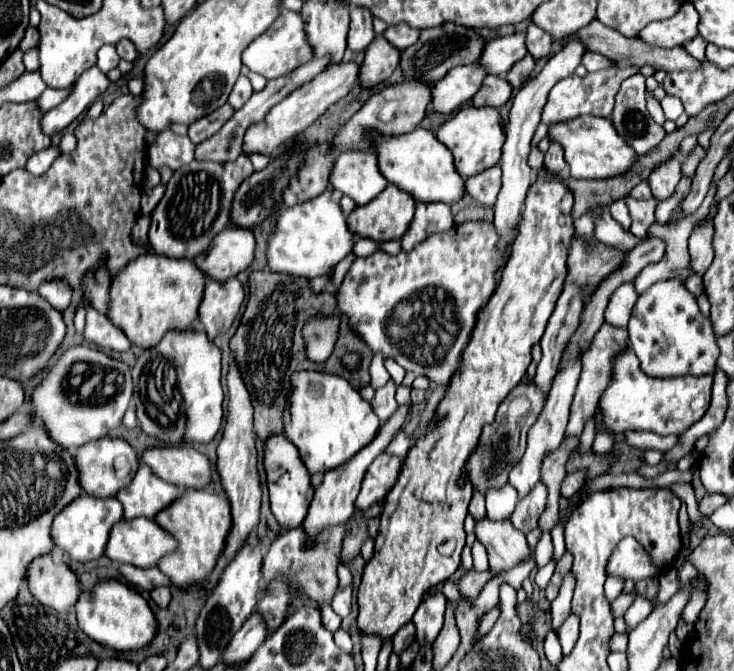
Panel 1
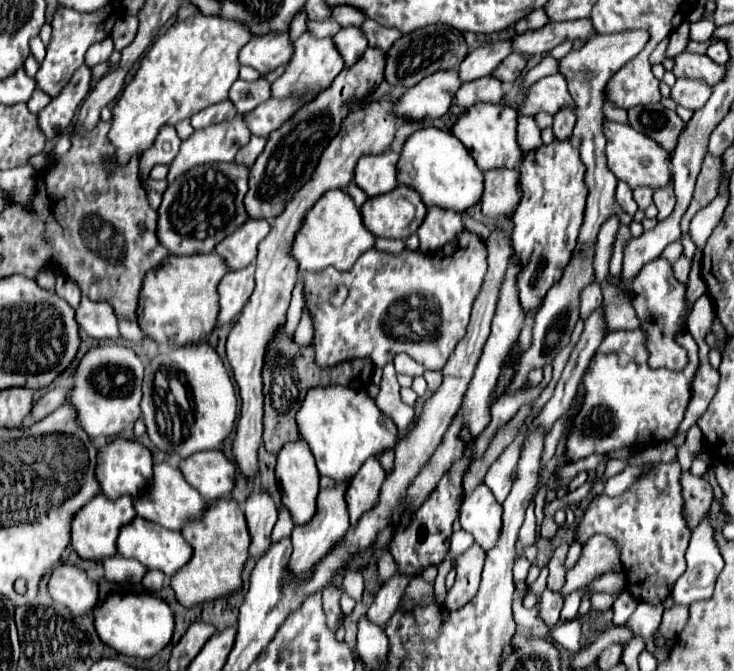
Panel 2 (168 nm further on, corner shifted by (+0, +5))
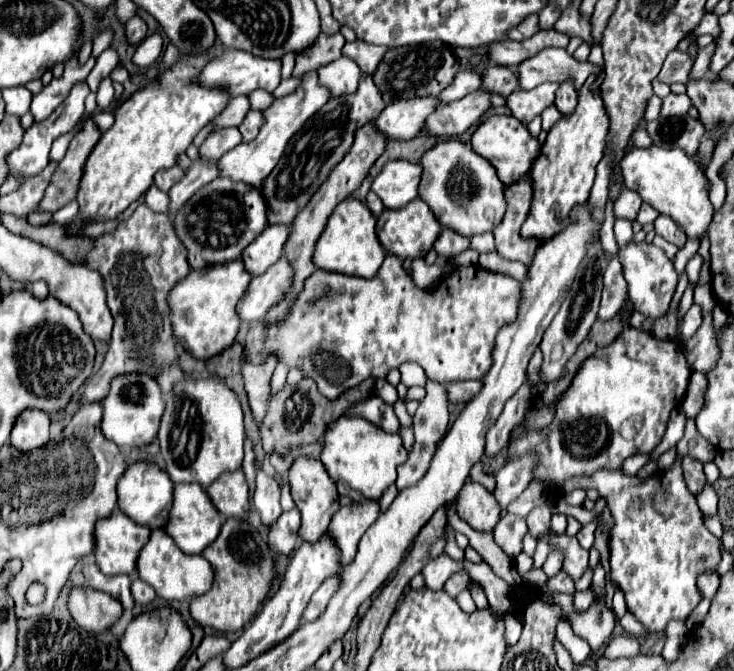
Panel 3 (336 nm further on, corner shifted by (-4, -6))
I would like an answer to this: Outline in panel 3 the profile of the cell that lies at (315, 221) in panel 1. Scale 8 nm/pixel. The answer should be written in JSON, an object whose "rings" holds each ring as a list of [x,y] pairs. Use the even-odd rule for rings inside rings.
{"rings":[[[351,196],[351,198],[343,200],[341,204],[337,204],[333,214],[329,216],[327,226],[315,244],[313,262],[317,268],[329,270],[329,272],[373,278],[375,272],[379,270],[385,254],[387,252],[379,244],[377,234],[375,234],[375,216],[371,212],[367,212],[367,206],[361,200]]]}

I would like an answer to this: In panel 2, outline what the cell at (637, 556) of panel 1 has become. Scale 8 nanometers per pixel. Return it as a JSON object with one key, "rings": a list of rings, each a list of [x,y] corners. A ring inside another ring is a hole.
{"rings":[[[595,535],[593,539],[585,541],[579,561],[567,571],[567,583],[563,587],[563,597],[587,585],[601,573],[613,571],[615,565],[619,565],[619,549],[615,549],[615,545],[607,541],[607,537]]]}

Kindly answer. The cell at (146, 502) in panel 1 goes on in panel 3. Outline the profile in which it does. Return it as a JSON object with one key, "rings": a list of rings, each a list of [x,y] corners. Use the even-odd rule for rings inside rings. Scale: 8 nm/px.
{"rings":[[[175,484],[173,486],[173,506],[165,524],[165,532],[175,540],[175,544],[187,554],[201,554],[211,540],[217,538],[223,518],[211,504],[207,492],[199,484]]]}

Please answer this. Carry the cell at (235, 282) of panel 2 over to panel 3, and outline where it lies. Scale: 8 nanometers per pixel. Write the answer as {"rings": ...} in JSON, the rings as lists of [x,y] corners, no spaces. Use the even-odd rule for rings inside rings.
{"rings":[[[281,258],[267,272],[251,278],[249,288],[243,294],[243,300],[239,300],[237,304],[239,320],[243,324],[255,324],[257,320],[263,320],[267,310],[275,306],[289,290],[291,276],[293,270],[289,268],[287,260]]]}

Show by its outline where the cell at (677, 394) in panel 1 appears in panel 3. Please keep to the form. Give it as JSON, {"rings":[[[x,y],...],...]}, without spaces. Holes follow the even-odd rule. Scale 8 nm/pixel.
{"rings":[[[627,326],[611,344],[599,348],[599,352],[581,364],[569,390],[559,398],[559,404],[555,406],[555,418],[549,428],[519,430],[519,426],[515,426],[515,440],[509,446],[509,458],[535,450],[541,460],[535,468],[535,478],[545,480],[553,494],[559,492],[563,480],[567,478],[589,476],[599,468],[621,468],[625,458],[639,452],[649,454],[661,442],[669,414],[681,404],[689,386],[689,378],[691,368],[685,360],[683,346],[677,340],[657,340],[649,332]]]}

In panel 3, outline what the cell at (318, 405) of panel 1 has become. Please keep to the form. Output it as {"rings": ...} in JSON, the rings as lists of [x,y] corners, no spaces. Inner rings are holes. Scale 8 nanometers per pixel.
{"rings":[[[341,416],[333,424],[327,424],[319,460],[337,484],[341,496],[363,502],[381,498],[385,488],[395,482],[397,466],[407,460],[407,450],[403,448],[399,434],[387,434],[361,416]]]}

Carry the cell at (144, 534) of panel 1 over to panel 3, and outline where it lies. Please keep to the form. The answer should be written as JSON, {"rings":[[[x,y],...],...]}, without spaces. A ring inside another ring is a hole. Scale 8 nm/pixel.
{"rings":[[[161,528],[151,530],[151,540],[139,552],[137,576],[151,584],[159,598],[163,600],[187,600],[195,594],[203,594],[213,584],[213,570],[211,564],[203,556],[187,556]]]}

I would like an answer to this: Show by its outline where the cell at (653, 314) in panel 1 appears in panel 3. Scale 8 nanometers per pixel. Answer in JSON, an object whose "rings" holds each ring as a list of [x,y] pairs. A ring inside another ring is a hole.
{"rings":[[[631,242],[625,248],[619,248],[619,260],[623,264],[623,274],[629,286],[629,300],[633,302],[633,308],[651,320],[665,316],[669,312],[679,278],[673,262],[665,256],[665,252],[647,242],[643,244]]]}

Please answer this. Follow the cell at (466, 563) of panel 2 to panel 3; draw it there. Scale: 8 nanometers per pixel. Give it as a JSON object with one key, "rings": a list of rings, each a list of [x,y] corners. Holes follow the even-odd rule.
{"rings":[[[459,570],[459,572],[455,572],[455,574],[445,582],[445,588],[443,588],[443,590],[447,590],[447,594],[449,594],[451,598],[455,598],[461,590],[467,590],[469,586],[471,586],[471,576],[469,576],[467,572]]]}

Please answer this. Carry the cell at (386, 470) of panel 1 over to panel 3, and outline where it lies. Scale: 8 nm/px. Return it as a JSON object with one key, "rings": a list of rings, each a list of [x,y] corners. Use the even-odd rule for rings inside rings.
{"rings":[[[379,502],[377,504],[349,504],[335,512],[331,520],[331,534],[341,548],[341,566],[349,564],[355,558],[357,544],[365,530],[377,520]]]}

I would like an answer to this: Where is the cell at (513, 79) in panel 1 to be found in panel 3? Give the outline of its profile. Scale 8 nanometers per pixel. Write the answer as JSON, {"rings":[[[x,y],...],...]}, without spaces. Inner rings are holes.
{"rings":[[[489,66],[483,72],[483,88],[501,96],[509,96],[519,88],[519,78],[511,68],[503,66]]]}

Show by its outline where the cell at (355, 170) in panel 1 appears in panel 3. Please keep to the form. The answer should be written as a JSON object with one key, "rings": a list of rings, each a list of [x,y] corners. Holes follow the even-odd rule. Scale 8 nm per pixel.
{"rings":[[[405,160],[387,162],[373,180],[371,190],[381,198],[385,208],[403,208],[417,198],[417,184],[421,180],[421,166]]]}

